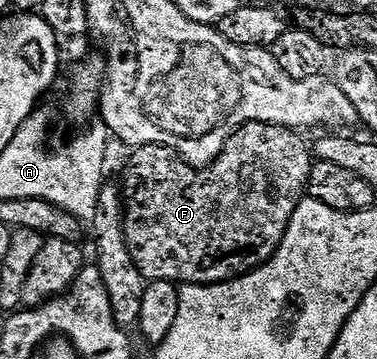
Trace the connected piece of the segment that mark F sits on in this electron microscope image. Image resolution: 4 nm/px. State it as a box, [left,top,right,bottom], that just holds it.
[123,122,315,284]

